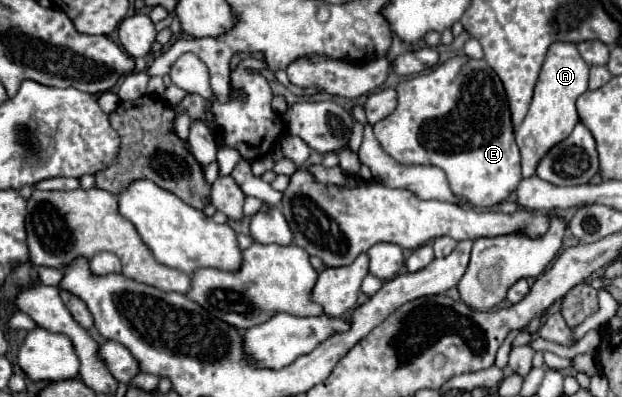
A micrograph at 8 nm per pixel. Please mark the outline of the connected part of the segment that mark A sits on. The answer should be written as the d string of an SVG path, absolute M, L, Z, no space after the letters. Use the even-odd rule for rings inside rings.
M555 41L549 47L543 69L539 73L539 81L535 85L529 113L519 125L519 133L515 131L517 145L521 151L523 177L535 175L535 165L539 163L539 157L543 157L543 153L547 153L551 145L563 141L563 137L567 137L567 133L571 133L571 129L577 125L579 115L575 109L575 101L581 93L587 91L587 77L589 77L589 65L581 59L575 43Z

